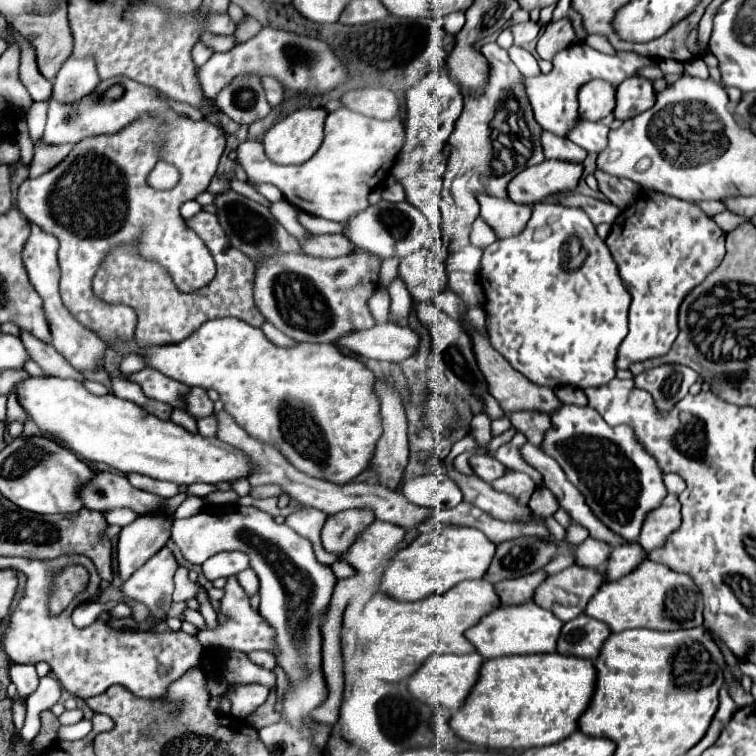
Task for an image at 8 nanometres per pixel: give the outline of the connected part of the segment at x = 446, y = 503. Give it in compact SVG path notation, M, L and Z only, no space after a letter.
M429 473L403 483L401 493L407 501L429 509L453 509L463 501L463 493L445 473Z

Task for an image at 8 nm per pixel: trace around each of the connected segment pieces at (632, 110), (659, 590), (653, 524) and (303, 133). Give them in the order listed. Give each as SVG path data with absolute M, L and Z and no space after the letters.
M631 77L625 79L617 87L617 107L615 119L631 119L655 105L655 89L653 83L645 77Z
M647 559L629 575L603 583L597 595L589 601L585 615L607 623L613 633L635 627L647 627L655 631L691 629L703 623L703 595L689 575L675 573L667 565Z
M667 493L661 505L647 513L639 535L639 545L647 553L653 551L655 547L659 547L659 543L663 543L663 539L667 539L671 531L675 531L675 527L679 527L679 519L681 519L681 503L675 493Z
M301 107L301 109L293 111L293 113L289 113L287 117L283 117L281 121L277 121L263 135L263 145L265 145L265 151L267 151L269 159L275 159L275 163L283 163L283 165L305 163L307 159L311 159L317 153L317 149L321 147L321 143L323 143L325 117L327 117L327 111L323 107L319 107L319 109Z

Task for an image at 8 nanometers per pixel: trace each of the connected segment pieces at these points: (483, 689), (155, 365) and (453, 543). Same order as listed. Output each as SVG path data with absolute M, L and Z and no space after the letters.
M539 653L539 655L511 655L487 659L481 667L481 675L471 695L465 699L459 713L451 715L449 725L453 731L475 745L491 749L529 749L543 747L563 741L573 731L577 731L577 719L589 707L589 701L595 691L595 663L589 659L575 659L571 655L557 653Z
M225 317L225 319L211 319L207 323L203 323L203 327L199 327L191 337L183 339L181 343L173 343L173 345L161 345L161 347L139 347L135 339L129 339L129 341L107 341L107 347L121 353L121 355L139 355L145 359L145 365L151 367L151 369L157 369L161 371L163 375L179 381L179 383L185 383L189 387L203 387L203 389L215 389L219 395L221 395L221 401L225 405L225 411L249 433L249 435L255 435L255 439L263 439L265 443L271 443L275 449L279 449L287 459L289 463L311 475L311 477L317 477L317 479L325 479L325 481L331 481L331 483L337 483L337 485L345 485L349 483L353 477L357 477L361 471L367 469L367 463L371 461L371 455L373 455L373 449L375 449L375 443L379 441L381 437L381 431L383 431L383 425L381 425L381 415L379 415L379 397L375 393L375 375L355 357L351 355L343 355L335 345L331 343L297 343L293 347L279 347L279 345L273 345L261 329L255 329L239 319L233 319L233 317Z
M437 527L431 533L421 533L409 547L395 555L383 573L379 591L401 601L419 601L433 593L443 595L465 579L483 577L491 565L495 547L497 545L475 527Z

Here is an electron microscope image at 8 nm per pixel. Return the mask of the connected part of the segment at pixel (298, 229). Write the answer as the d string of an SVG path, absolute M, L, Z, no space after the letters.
M285 199L279 201L279 203L271 203L269 205L269 211L273 213L273 217L291 233L299 239L299 235L307 235L307 231L299 225L297 221L297 209L291 207L291 203L287 203Z

